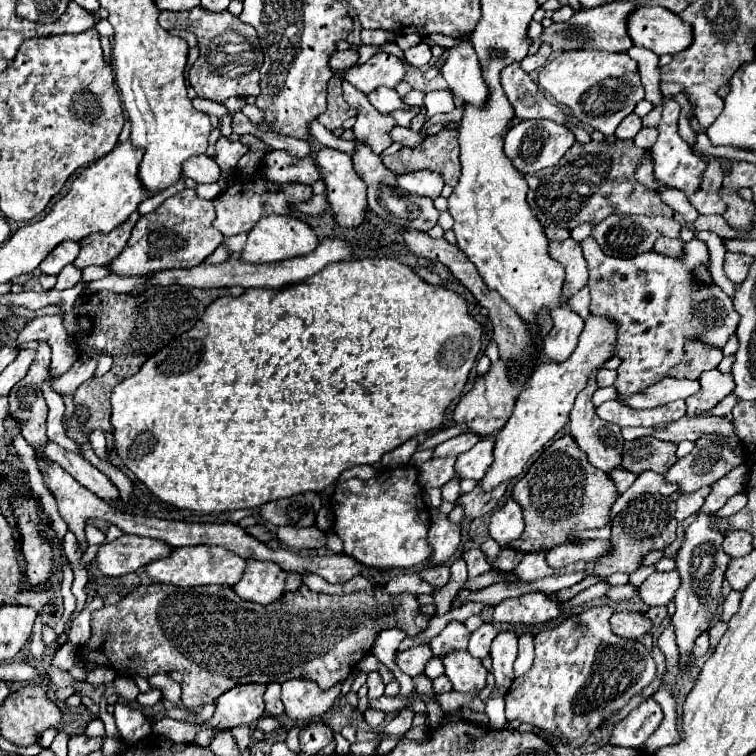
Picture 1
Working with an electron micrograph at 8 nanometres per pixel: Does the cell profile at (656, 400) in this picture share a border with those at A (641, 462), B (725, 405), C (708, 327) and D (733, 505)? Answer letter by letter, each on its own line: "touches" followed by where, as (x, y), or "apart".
A: apart
B: apart
C: touches (643, 389)
D: apart

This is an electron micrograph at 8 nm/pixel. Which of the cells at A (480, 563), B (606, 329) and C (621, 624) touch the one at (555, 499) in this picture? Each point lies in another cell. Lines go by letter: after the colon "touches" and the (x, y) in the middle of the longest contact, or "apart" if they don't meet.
A: apart
B: touches (554, 439)
C: apart

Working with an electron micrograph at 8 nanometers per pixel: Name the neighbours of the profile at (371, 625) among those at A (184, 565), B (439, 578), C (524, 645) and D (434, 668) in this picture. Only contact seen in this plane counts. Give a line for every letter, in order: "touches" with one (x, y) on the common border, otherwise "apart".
A: touches (193, 586)
B: apart
C: apart
D: apart

